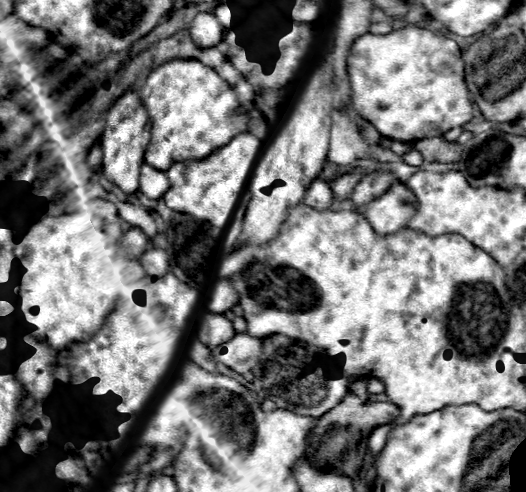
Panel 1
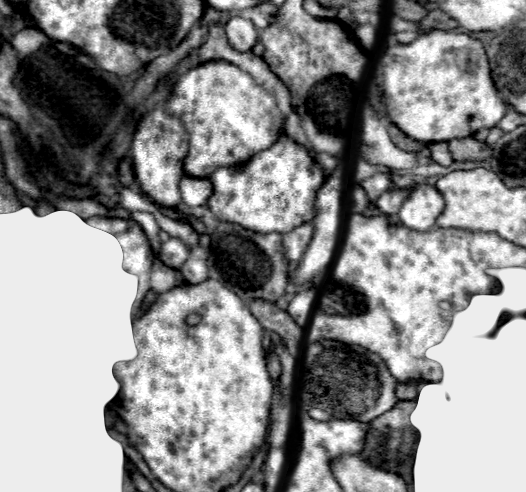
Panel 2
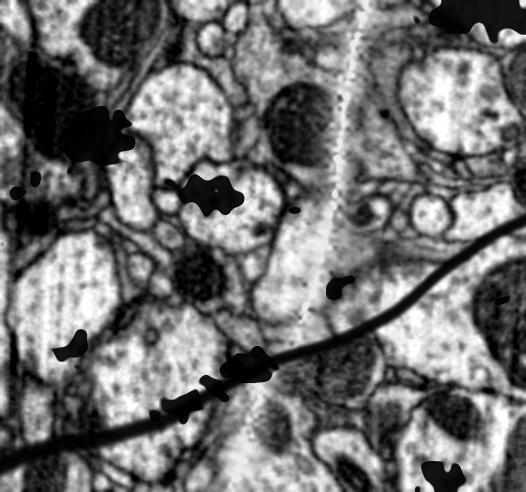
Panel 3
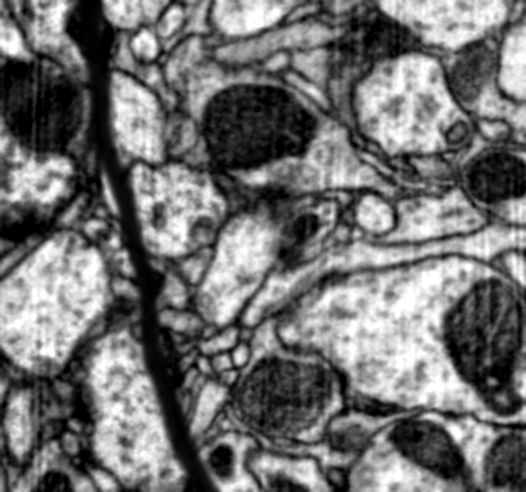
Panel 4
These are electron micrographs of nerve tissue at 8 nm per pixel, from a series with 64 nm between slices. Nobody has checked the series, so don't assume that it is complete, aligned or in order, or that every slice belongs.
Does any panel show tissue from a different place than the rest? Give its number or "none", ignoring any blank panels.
none

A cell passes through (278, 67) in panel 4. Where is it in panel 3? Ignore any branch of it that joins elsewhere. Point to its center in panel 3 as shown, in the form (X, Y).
(328, 59)

